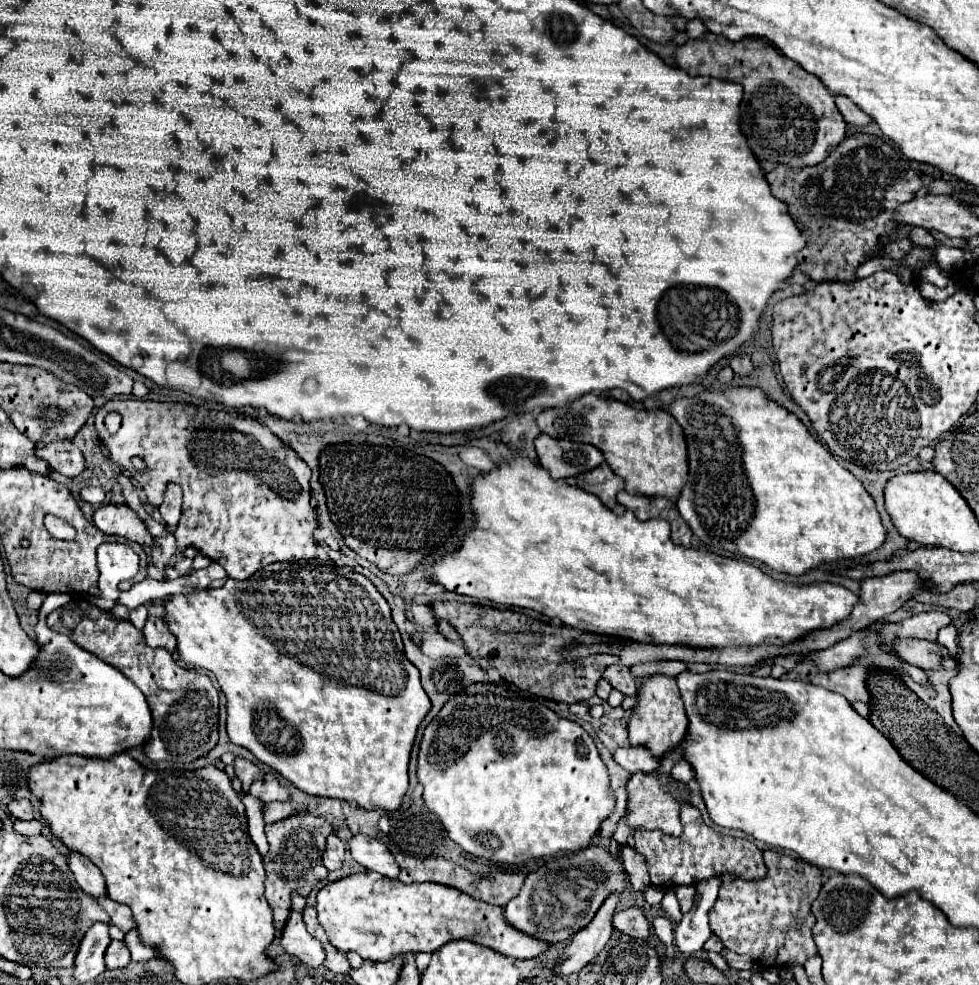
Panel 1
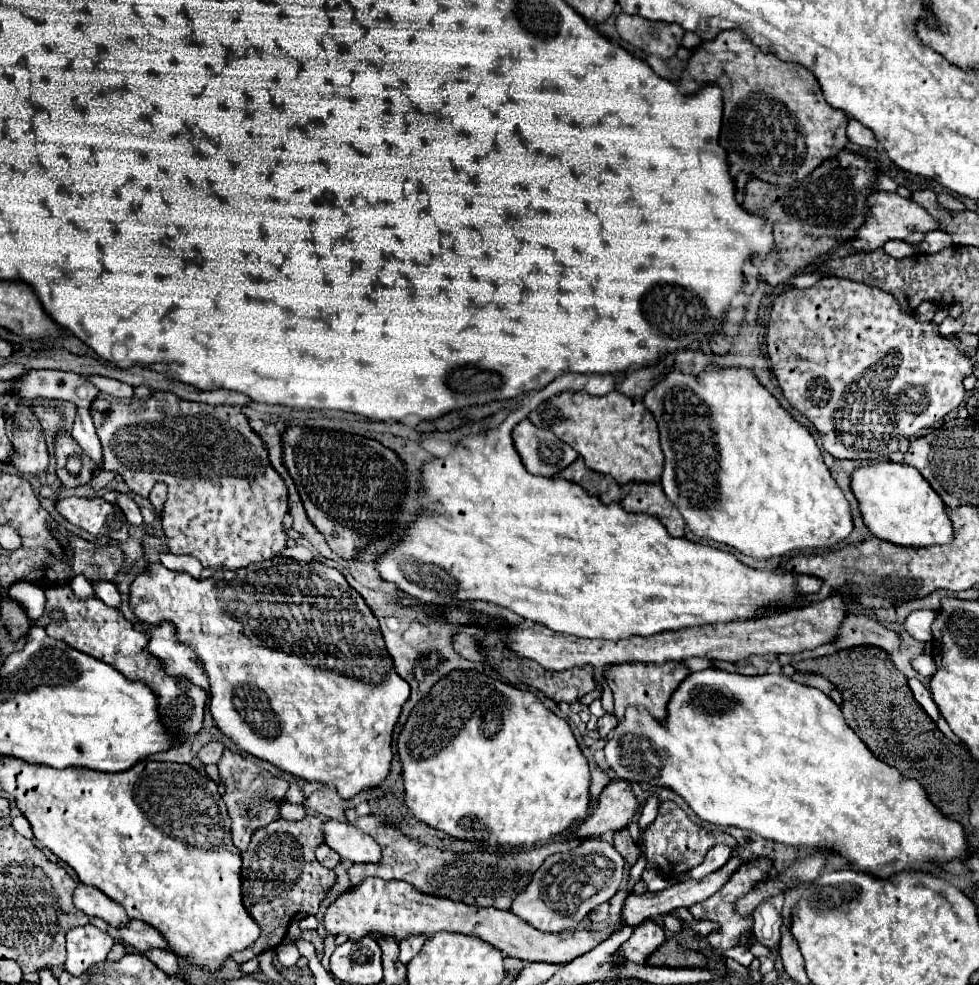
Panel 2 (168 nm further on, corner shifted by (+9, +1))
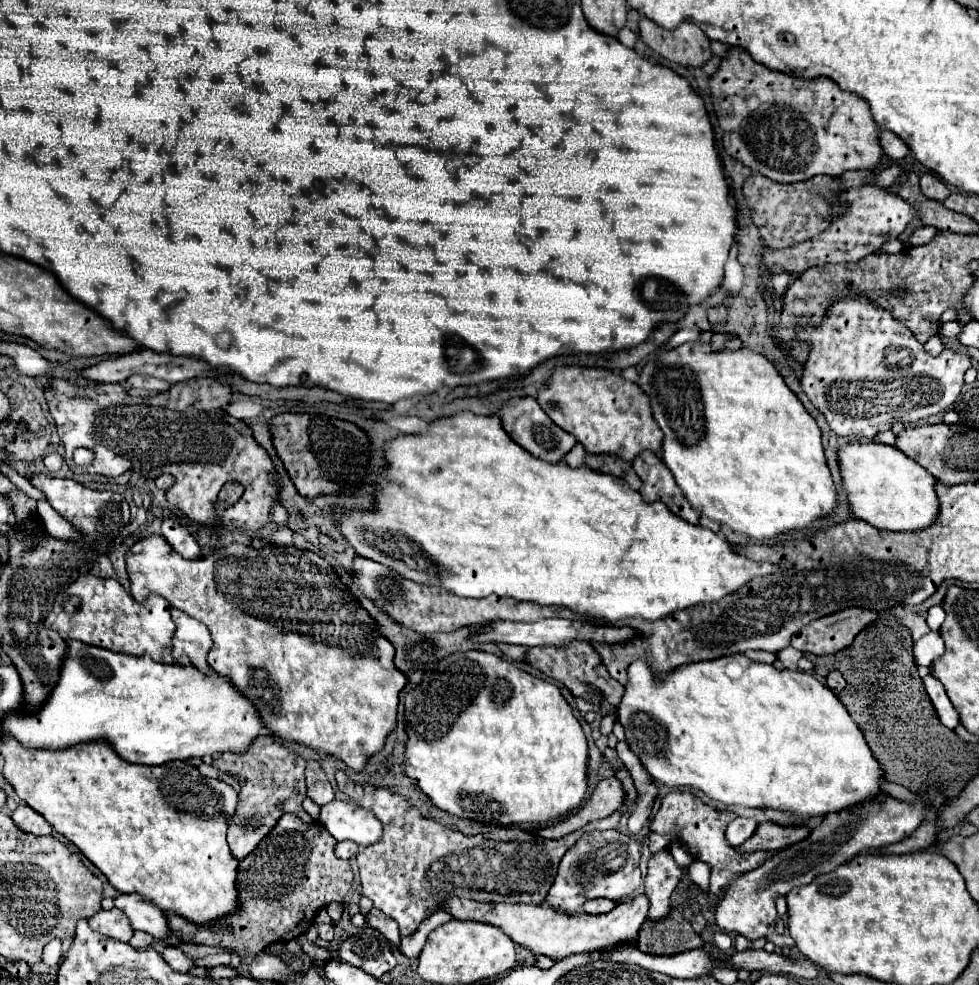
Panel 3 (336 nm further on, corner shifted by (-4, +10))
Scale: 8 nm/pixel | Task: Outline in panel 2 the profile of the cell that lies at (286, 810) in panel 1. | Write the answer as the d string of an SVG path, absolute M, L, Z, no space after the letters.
M283 802L281 806L281 818L287 818L287 820L301 820L307 816L307 808L303 804L289 804L289 802Z

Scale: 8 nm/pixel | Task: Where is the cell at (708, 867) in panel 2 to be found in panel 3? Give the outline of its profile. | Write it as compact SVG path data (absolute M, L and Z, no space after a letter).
M736 817L728 829L726 829L726 843L728 845L740 845L746 839L752 837L756 829L756 821L754 819L744 819L744 817Z

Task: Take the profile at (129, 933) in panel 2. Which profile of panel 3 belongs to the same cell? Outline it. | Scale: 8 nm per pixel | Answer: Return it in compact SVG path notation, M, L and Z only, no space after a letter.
M288 813L282 815L276 827L258 843L252 855L246 855L240 861L240 915L236 919L224 919L224 923L216 923L216 927L192 927L192 923L184 923L180 915L166 913L168 919L168 935L164 937L164 945L180 945L180 943L196 943L196 945L210 945L210 947L224 947L236 953L242 959L252 959L260 951L264 951L272 943L288 943L298 935L306 933L312 925L316 911L330 905L332 901L344 903L344 897L352 889L354 873L348 861L338 859L334 855L336 839L326 831L320 821L304 823L296 815Z

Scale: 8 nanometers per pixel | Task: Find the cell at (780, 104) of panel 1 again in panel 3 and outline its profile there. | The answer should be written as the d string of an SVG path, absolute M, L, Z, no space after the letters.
M730 47L722 57L718 71L710 77L710 93L714 111L724 131L724 151L772 181L798 183L814 175L836 177L850 169L874 169L880 161L882 149L878 143L878 125L870 115L866 99L842 91L828 77L800 79L796 75L774 71L762 63L756 63L742 47Z

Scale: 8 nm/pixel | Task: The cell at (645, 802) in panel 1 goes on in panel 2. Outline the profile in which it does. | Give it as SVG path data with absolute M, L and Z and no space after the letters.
M609 782L609 786L603 788L603 794L599 796L591 816L585 818L573 834L579 838L593 838L607 830L621 830L631 824L637 806L635 794L627 782Z

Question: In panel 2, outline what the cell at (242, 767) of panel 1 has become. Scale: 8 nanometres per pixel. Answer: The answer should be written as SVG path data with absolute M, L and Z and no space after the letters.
M229 748L223 750L223 756L217 762L217 768L219 768L219 776L225 784L223 802L227 806L231 822L233 822L231 824L231 840L237 846L239 852L245 852L255 830L259 830L259 828L271 824L273 820L281 818L279 808L283 804L289 782L283 780L283 778L273 776L271 772L259 768L255 762L247 760L245 756L241 756L239 752L233 752Z

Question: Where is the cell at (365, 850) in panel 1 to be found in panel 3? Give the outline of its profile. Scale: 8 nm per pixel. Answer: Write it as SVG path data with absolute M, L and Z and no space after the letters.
M330 801L322 805L318 819L336 841L350 839L360 847L378 843L384 835L382 823L370 813L358 807L352 801Z

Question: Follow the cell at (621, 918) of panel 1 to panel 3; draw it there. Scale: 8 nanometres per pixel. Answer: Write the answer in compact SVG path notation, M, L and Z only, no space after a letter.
M592 899L584 905L584 911L586 913L608 913L614 907L616 907L616 903L610 901L610 899Z

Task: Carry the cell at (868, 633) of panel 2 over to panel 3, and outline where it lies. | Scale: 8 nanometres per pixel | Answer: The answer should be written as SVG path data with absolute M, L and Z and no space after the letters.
M848 607L808 623L792 637L792 647L814 655L828 655L848 647L854 637L878 619L876 611L862 607Z

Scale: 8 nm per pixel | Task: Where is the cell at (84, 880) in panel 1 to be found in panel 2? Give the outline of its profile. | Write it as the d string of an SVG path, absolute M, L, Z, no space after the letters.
M77 884L73 902L79 910L83 910L87 916L97 916L105 920L111 928L123 928L123 924L129 924L131 918L127 916L125 908L113 902L109 896L105 896L101 890L87 886L87 884Z

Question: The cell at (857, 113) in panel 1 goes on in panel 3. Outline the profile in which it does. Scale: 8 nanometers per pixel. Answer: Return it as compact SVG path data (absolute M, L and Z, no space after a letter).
M880 129L880 145L884 149L884 153L890 157L890 159L902 159L908 155L908 147L904 145L902 139L898 139L892 131L888 129Z

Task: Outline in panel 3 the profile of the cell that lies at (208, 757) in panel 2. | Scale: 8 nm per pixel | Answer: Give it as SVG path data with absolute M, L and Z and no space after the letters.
M172 609L172 619L176 623L174 647L172 647L174 659L180 661L182 657L186 657L202 673L212 671L206 661L206 657L212 649L212 639L210 639L208 629L204 627L204 623L192 619L190 615L184 615L178 609Z

